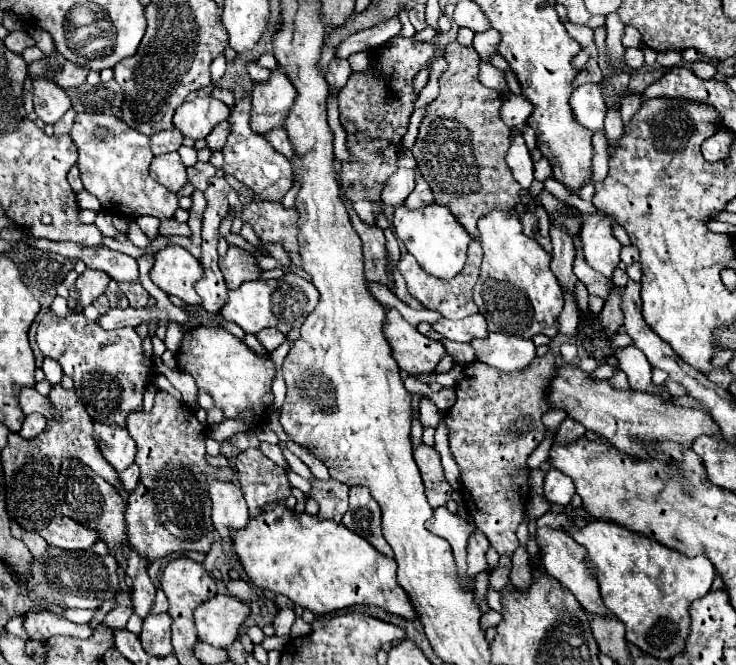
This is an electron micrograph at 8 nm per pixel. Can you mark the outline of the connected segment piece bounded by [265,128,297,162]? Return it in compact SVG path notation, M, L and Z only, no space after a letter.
M275 128L275 130L271 130L269 136L265 134L265 138L267 138L267 142L269 142L277 152L281 152L287 160L291 160L291 162L297 160L297 156L295 156L295 148L293 148L293 144L291 144L291 140L287 138L287 132L285 132L283 128Z

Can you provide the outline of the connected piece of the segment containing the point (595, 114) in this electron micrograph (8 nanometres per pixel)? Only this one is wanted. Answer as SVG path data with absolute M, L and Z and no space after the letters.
M583 84L571 94L571 108L577 124L587 128L589 132L601 132L603 120L607 114L607 106L601 96L599 84Z

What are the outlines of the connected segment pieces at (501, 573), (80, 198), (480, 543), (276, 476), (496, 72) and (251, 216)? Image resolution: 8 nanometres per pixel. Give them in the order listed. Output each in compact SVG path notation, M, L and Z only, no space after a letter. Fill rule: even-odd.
M501 556L498 567L489 575L490 587L499 591L510 580L511 557Z
M83 190L83 192L77 194L77 202L79 202L79 208L87 208L87 210L95 210L95 212L101 210L99 200L93 194L89 194L87 190Z
M475 530L469 536L469 546L467 546L467 564L469 564L469 576L475 576L481 570L487 570L485 562L485 552L489 550L489 540L481 530Z
M257 448L241 452L235 458L235 468L251 518L261 516L265 504L283 502L291 496L291 484L285 470L277 468L277 464L273 464L273 460L269 460Z
M481 62L479 66L479 80L484 86L497 90L501 95L510 93L504 73L490 63Z
M245 202L243 222L249 222L267 244L281 244L287 254L299 254L297 248L297 208L283 208L281 202Z

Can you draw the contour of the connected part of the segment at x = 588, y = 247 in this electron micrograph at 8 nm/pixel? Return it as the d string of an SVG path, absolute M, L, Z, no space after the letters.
M591 214L585 220L579 236L583 240L583 252L587 264L605 278L611 278L613 270L619 264L619 252L621 252L621 242L613 236L611 224L601 216Z

